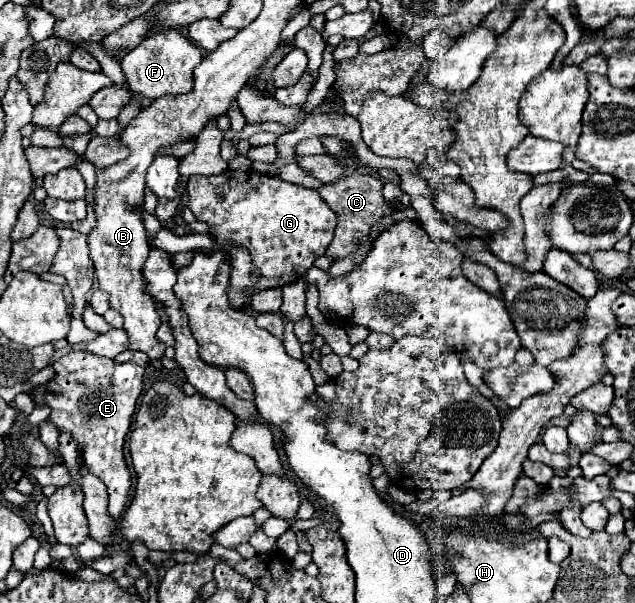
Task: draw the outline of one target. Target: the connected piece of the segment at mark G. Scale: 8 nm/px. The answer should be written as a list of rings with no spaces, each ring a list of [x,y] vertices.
[[[225,170],[217,176],[191,176],[187,182],[187,194],[187,208],[195,214],[197,220],[209,224],[207,234],[213,236],[217,244],[209,250],[199,248],[171,254],[171,264],[175,268],[183,268],[197,252],[229,254],[231,246],[243,246],[249,250],[253,266],[257,266],[261,272],[253,292],[281,288],[303,278],[313,262],[325,254],[337,226],[337,218],[321,200],[321,196],[317,196],[317,190],[309,190],[257,172]]]

